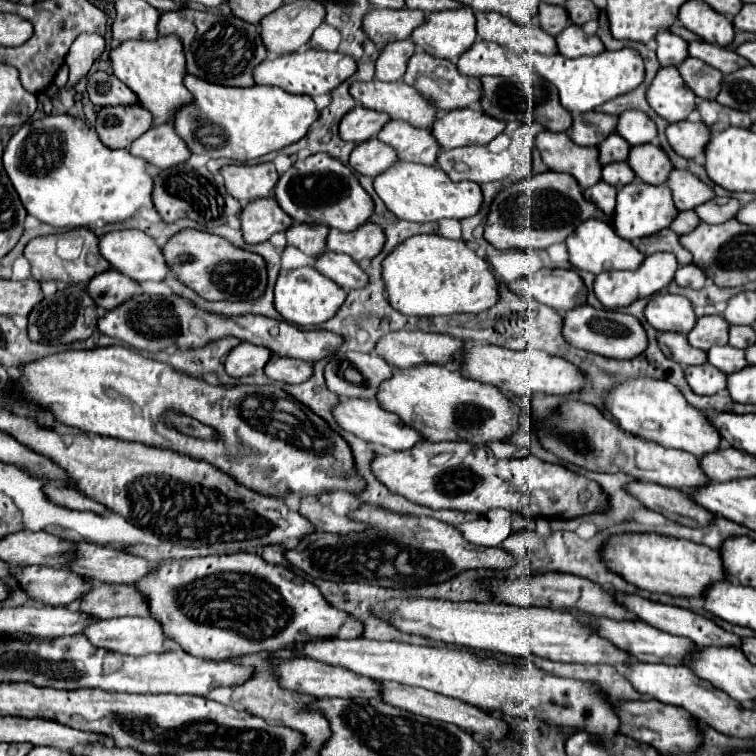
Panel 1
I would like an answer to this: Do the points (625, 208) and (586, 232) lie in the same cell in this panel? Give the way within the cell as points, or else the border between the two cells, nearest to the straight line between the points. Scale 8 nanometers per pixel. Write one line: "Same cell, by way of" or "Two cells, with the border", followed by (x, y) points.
Two cells, with the border (610, 220), (613, 229), (616, 231), (616, 234), (618, 234), (620, 238), (624, 238), (624, 240), (631, 241)

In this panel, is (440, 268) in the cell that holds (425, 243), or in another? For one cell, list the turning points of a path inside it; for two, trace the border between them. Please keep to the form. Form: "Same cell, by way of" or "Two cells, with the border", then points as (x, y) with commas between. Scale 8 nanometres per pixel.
Same cell, by way of (430, 256)

